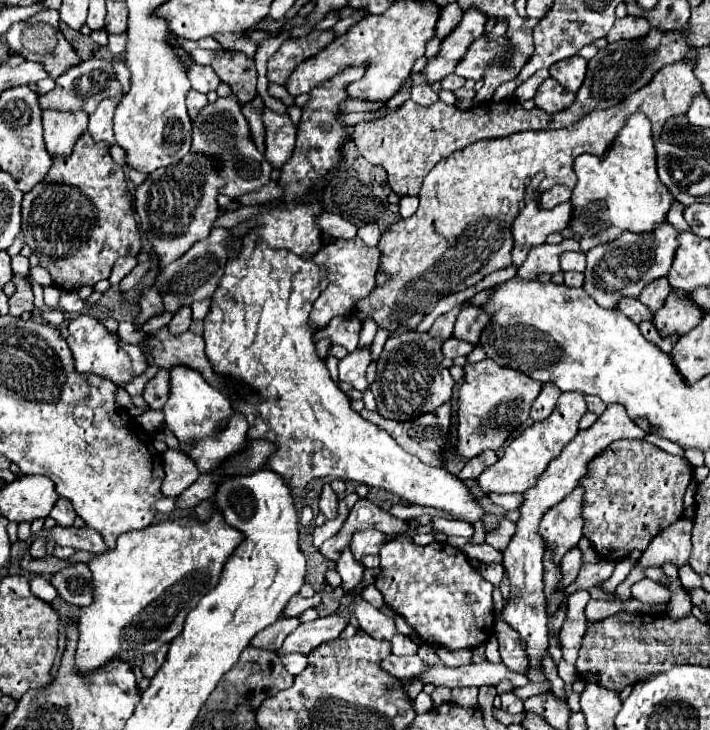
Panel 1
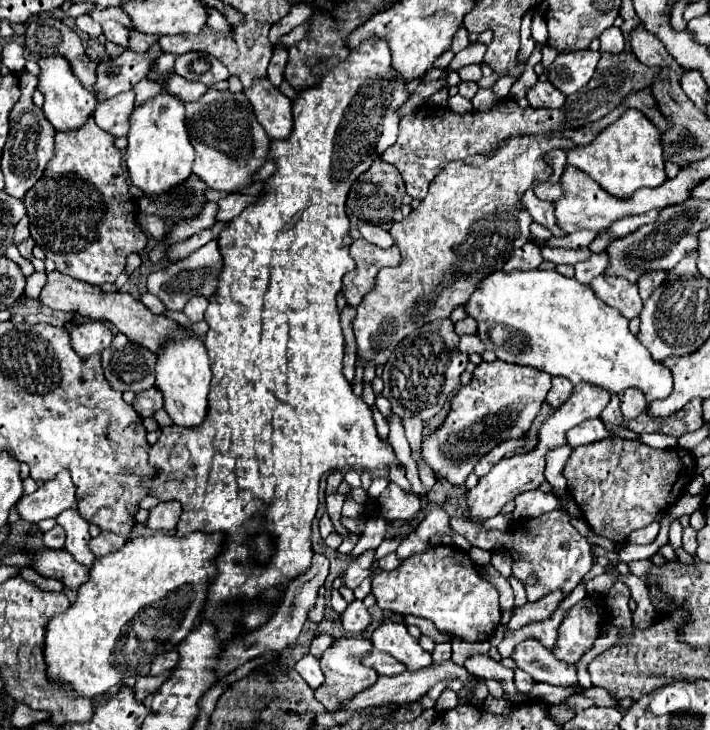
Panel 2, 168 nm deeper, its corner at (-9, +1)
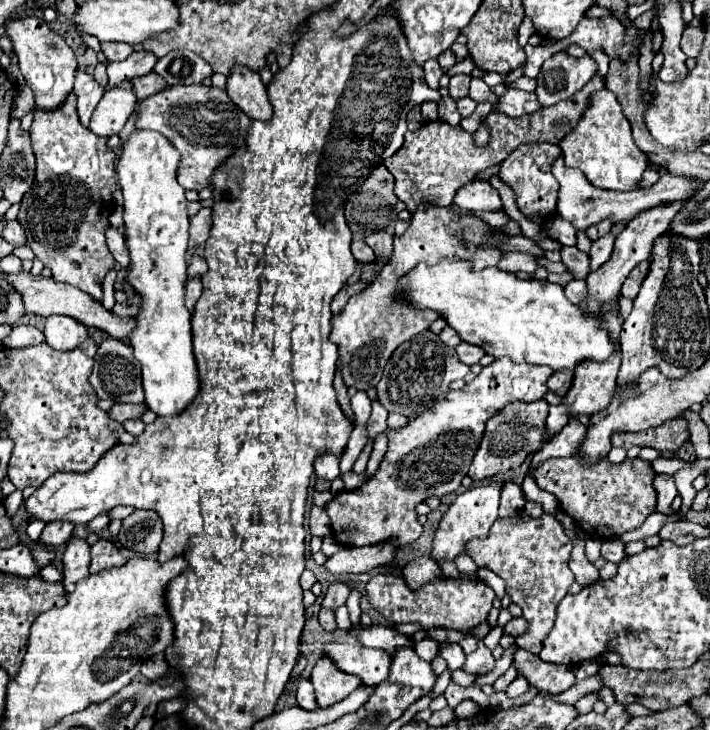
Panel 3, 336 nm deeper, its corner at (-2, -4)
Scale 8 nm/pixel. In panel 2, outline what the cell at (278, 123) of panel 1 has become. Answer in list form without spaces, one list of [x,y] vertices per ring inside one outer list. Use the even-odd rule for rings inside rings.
[[[269,78],[253,80],[251,88],[245,88],[243,94],[251,102],[259,124],[265,128],[267,136],[273,140],[283,140],[293,130],[291,100],[283,96]]]

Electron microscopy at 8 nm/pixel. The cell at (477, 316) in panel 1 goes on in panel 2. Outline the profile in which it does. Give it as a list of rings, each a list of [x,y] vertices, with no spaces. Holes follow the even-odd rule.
[[[465,318],[465,320],[461,320],[461,322],[457,322],[457,324],[455,324],[455,332],[457,332],[459,336],[475,334],[475,332],[477,332],[477,324],[475,324],[475,320],[473,320],[473,318]]]

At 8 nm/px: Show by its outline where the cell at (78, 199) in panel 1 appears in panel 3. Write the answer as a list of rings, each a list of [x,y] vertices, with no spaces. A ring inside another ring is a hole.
[[[70,93],[66,105],[58,109],[58,113],[34,113],[34,123],[30,127],[32,149],[36,155],[36,181],[30,191],[24,195],[20,203],[18,223],[22,225],[28,247],[34,251],[36,259],[44,263],[52,271],[54,281],[70,283],[80,291],[92,295],[94,299],[102,299],[102,281],[108,271],[114,269],[114,257],[106,245],[106,231],[110,229],[110,215],[116,209],[112,199],[116,191],[116,155],[106,145],[106,137],[98,137],[90,133],[78,119],[76,113],[76,97]]]

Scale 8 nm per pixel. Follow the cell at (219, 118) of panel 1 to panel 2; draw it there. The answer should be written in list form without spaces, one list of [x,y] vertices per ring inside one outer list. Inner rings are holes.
[[[207,88],[197,102],[185,102],[185,126],[195,148],[193,174],[209,188],[221,192],[237,192],[251,184],[251,176],[267,160],[269,136],[257,122],[253,108],[243,92],[219,92]]]

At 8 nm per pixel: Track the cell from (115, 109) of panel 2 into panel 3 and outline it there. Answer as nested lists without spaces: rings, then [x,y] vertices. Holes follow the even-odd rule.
[[[108,89],[104,97],[100,99],[98,107],[92,113],[90,119],[90,131],[100,137],[112,137],[118,135],[126,123],[126,119],[136,109],[136,95],[128,89]]]

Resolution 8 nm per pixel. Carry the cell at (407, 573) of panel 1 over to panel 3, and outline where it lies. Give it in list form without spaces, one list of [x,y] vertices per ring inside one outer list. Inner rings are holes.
[[[378,573],[366,583],[366,595],[370,605],[384,615],[392,623],[420,623],[422,629],[456,629],[460,633],[468,633],[486,621],[494,591],[482,581],[466,581],[466,579],[436,579],[420,589],[410,589],[404,577],[394,577],[390,573]]]

